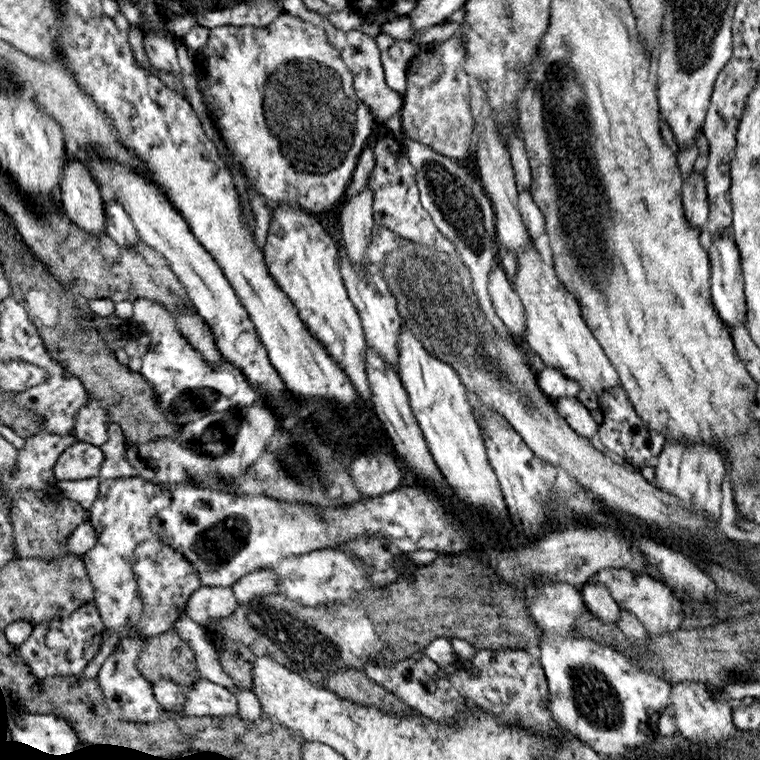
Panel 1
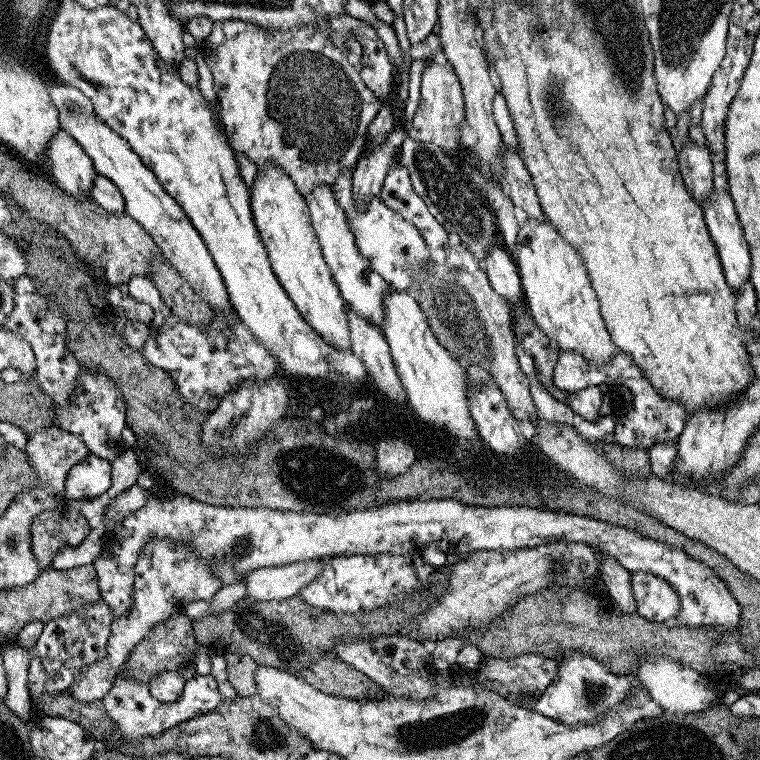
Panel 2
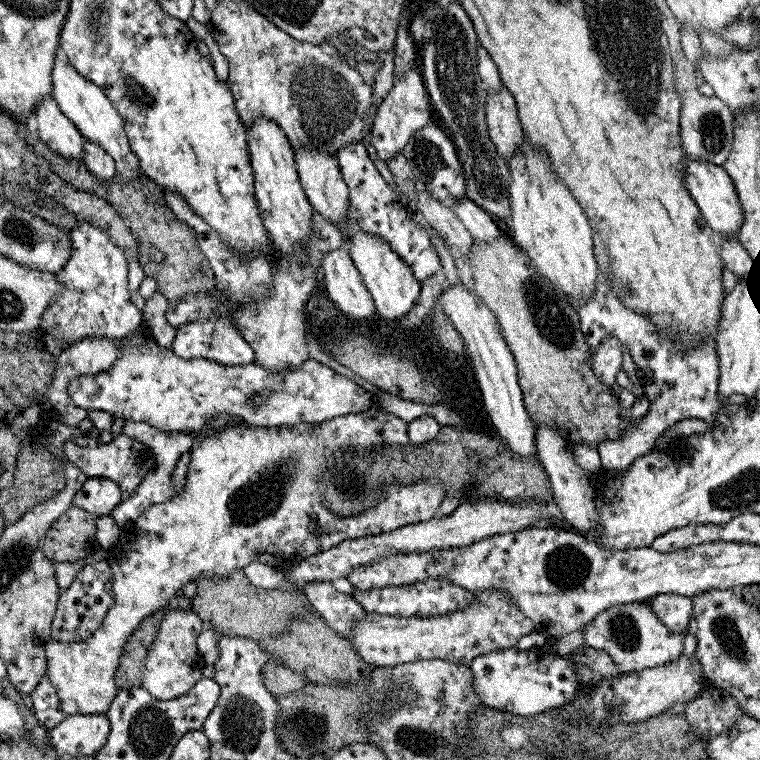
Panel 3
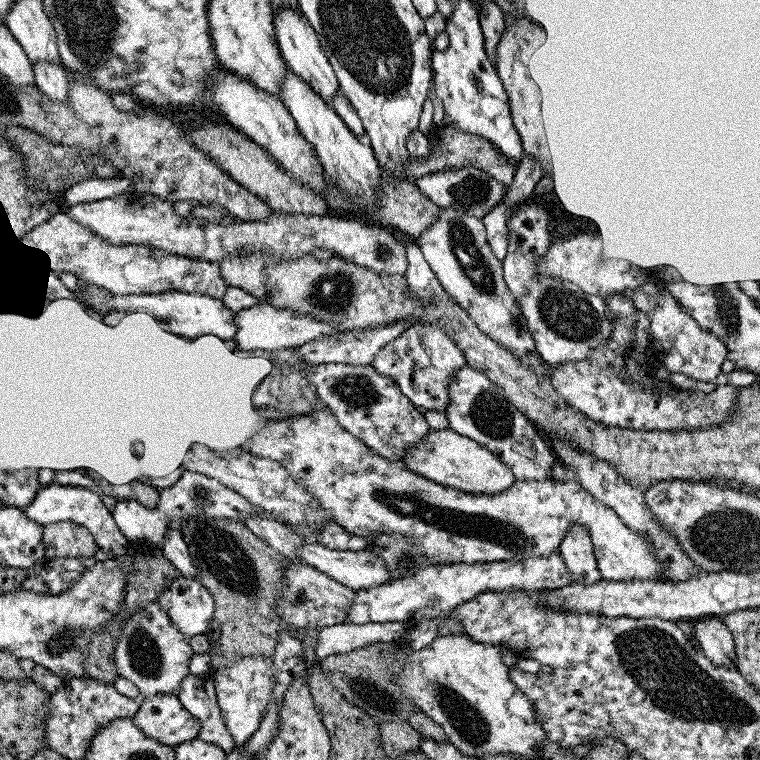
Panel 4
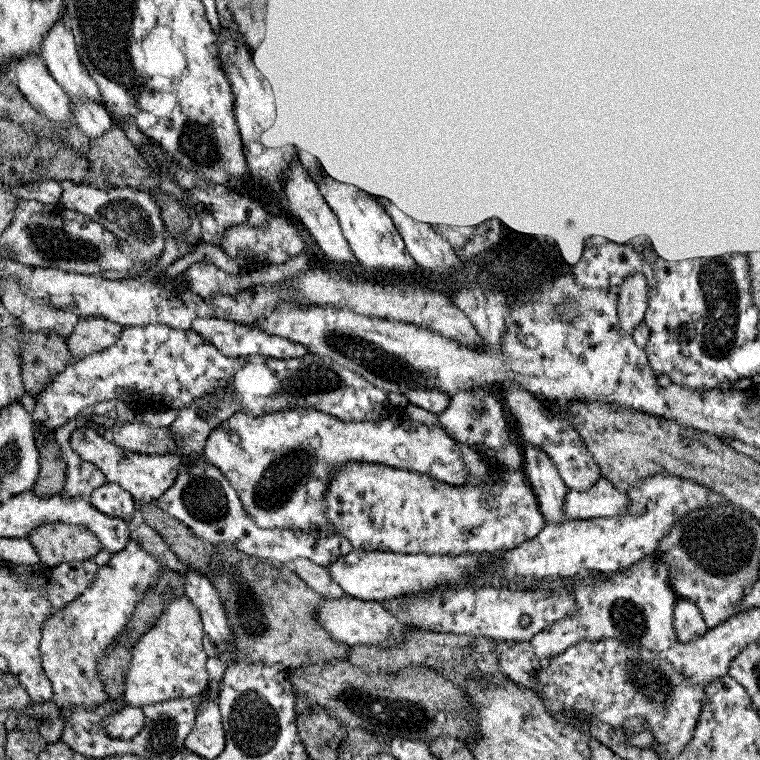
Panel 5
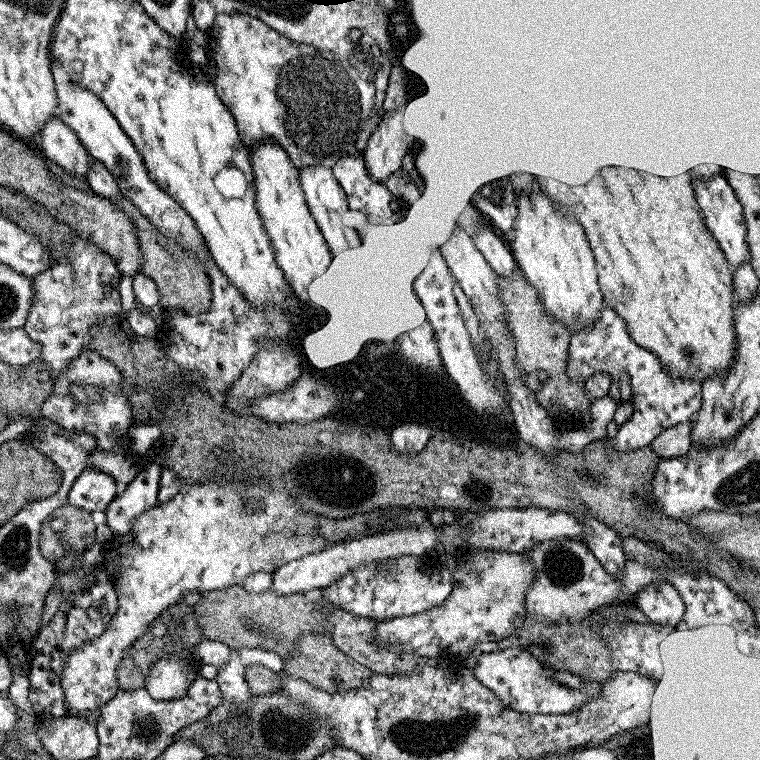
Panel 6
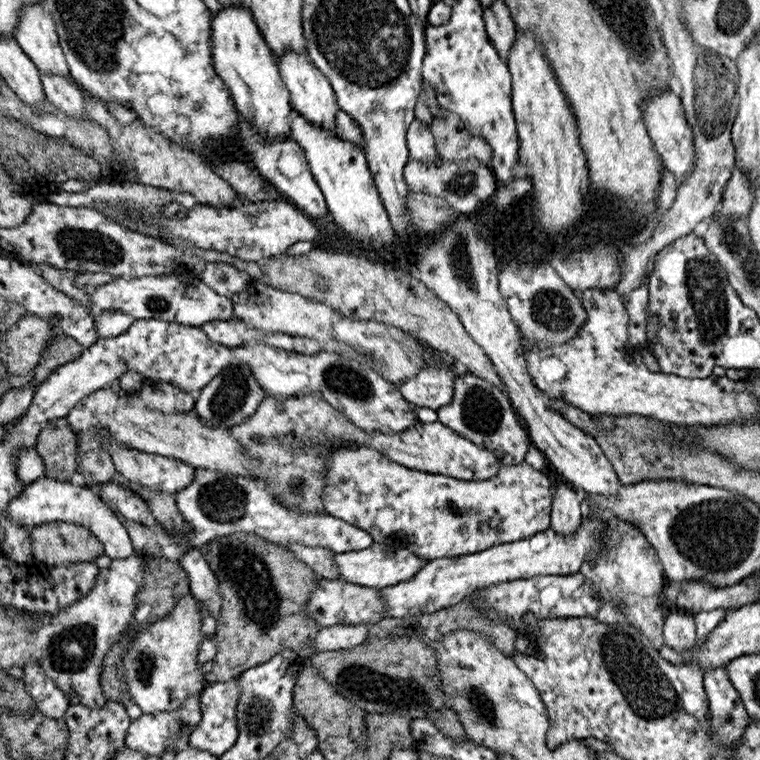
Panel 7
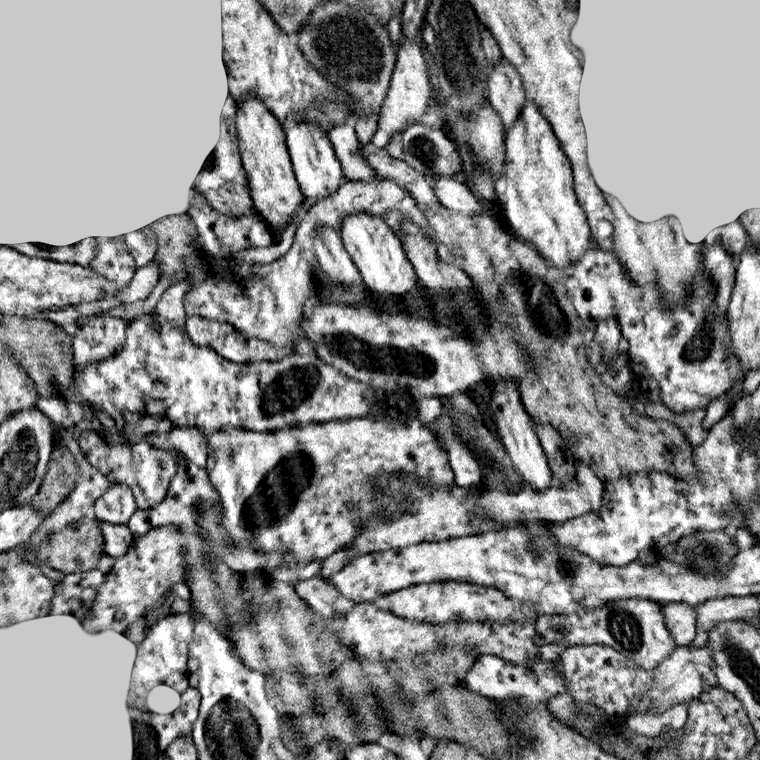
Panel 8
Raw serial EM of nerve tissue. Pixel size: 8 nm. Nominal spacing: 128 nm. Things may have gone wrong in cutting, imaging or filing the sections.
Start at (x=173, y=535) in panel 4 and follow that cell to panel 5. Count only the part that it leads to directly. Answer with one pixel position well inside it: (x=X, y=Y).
(x=200, y=590)

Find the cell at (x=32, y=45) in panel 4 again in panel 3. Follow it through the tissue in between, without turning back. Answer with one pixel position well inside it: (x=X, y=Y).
(x=89, y=107)

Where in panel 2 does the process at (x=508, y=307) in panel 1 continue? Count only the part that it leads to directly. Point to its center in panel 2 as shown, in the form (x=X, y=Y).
(x=503, y=273)

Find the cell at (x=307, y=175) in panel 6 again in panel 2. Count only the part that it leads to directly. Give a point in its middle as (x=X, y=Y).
(x=363, y=289)

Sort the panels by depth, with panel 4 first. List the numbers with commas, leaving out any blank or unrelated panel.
4, 7, 5, 8, 3, 6, 2, 1

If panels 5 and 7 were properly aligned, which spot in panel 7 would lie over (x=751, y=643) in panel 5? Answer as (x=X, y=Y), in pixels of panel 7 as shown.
(x=737, y=646)

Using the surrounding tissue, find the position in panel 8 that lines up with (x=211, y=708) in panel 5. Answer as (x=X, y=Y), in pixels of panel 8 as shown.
(x=193, y=720)

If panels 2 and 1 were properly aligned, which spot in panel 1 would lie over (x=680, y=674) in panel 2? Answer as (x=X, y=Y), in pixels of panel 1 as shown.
(x=683, y=684)

